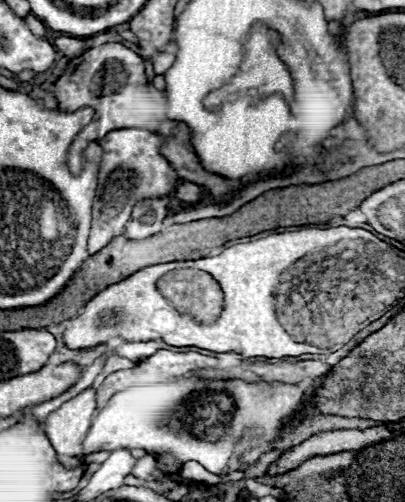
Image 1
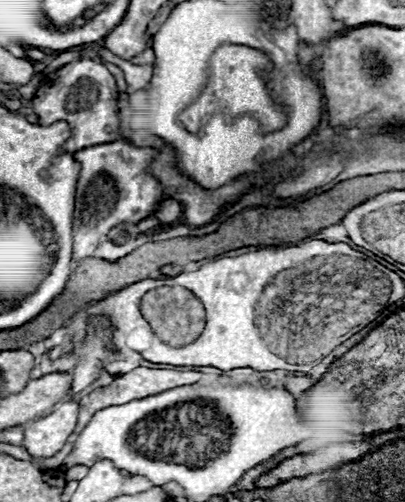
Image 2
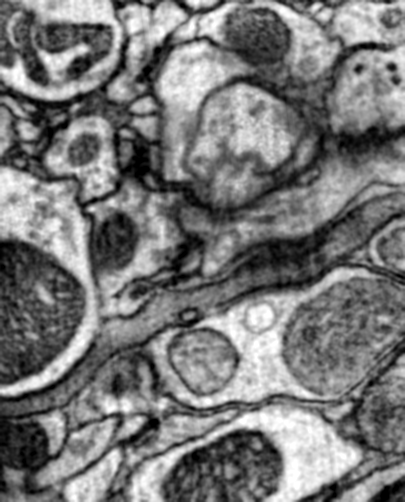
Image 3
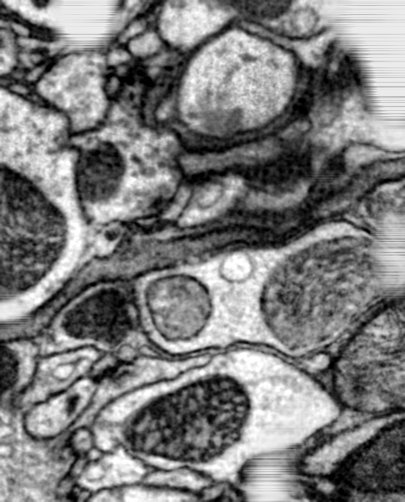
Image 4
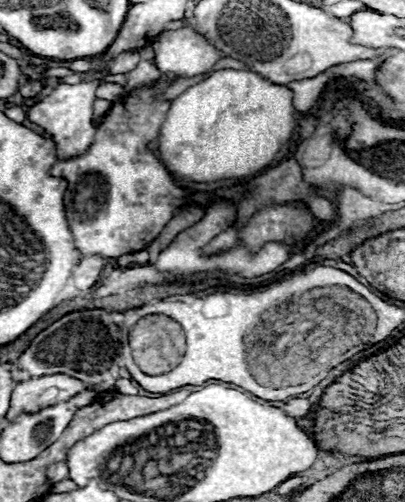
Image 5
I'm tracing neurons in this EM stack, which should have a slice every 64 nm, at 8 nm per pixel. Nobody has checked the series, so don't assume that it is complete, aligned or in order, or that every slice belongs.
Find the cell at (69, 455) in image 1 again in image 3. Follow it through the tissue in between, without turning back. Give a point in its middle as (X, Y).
(87, 490)

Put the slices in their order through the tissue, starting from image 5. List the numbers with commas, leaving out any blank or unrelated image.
5, 4, 3, 2, 1

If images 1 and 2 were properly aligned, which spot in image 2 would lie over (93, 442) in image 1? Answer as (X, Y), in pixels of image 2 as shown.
(73, 459)

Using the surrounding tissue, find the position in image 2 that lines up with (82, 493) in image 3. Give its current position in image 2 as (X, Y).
(41, 437)

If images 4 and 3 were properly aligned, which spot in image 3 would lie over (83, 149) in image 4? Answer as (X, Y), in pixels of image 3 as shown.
(96, 214)

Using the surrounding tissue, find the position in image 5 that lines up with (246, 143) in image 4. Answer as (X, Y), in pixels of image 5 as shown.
(233, 183)

